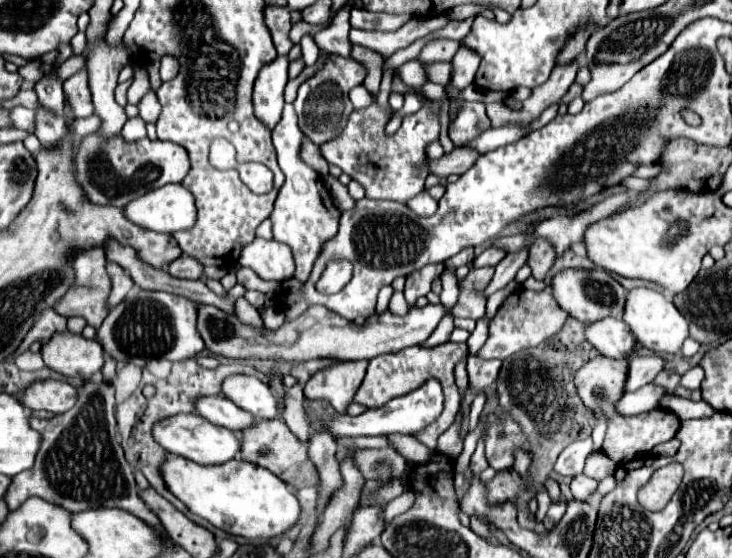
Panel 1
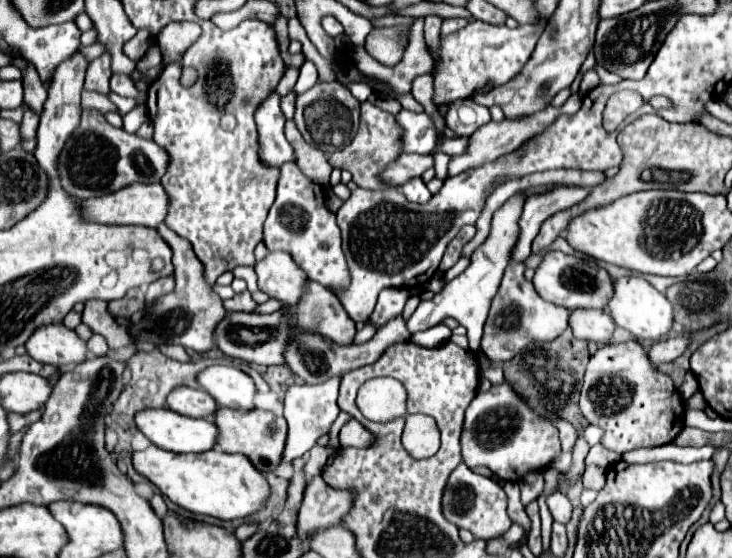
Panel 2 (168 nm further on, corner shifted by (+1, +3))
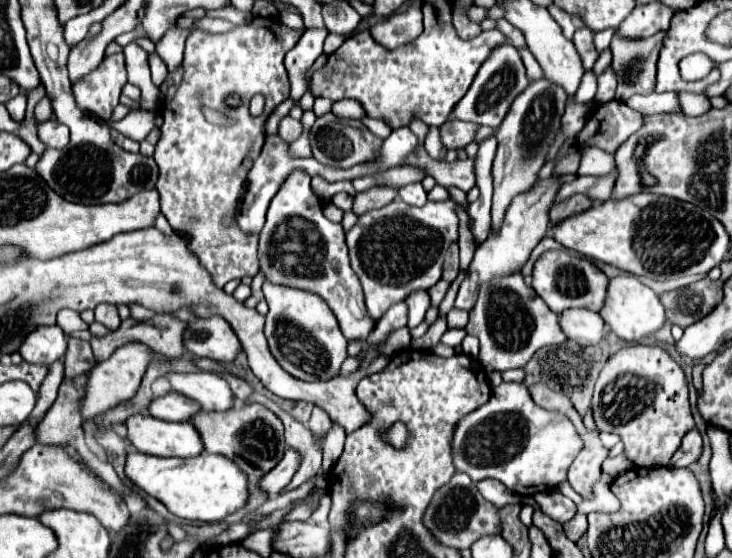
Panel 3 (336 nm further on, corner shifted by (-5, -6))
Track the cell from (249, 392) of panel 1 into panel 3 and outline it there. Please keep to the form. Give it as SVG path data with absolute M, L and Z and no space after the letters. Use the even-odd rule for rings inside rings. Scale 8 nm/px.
M166 373L164 377L170 381L172 391L194 399L204 411L226 411L232 407L232 391L216 373Z

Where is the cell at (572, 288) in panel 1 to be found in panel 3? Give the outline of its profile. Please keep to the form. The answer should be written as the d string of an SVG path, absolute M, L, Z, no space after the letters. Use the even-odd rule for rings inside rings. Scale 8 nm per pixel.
M552 249L542 253L542 257L536 259L534 271L532 271L534 291L544 299L544 303L554 313L562 313L564 309L570 309L570 307L600 311L600 305L604 305L604 297L606 297L606 285L608 285L608 277L590 259L572 255L566 249L560 249L560 251Z

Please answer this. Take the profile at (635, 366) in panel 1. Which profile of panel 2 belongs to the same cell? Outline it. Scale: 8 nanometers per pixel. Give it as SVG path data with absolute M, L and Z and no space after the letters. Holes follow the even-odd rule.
M686 334L684 336L676 336L676 338L668 338L668 340L662 340L662 342L656 342L648 350L648 360L652 362L654 368L658 368L660 364L674 362L678 356L682 356L686 346L688 346Z

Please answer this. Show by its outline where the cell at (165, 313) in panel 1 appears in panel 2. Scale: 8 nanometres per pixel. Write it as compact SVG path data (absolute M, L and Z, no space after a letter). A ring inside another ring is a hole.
M164 224L158 226L158 232L160 232L162 238L168 240L168 244L172 248L172 263L176 281L174 292L170 292L166 296L160 296L148 308L144 306L144 310L140 314L130 318L128 332L136 342L142 342L142 338L146 336L146 346L148 348L158 350L164 344L178 344L178 346L184 346L186 350L208 352L214 346L214 340L212 340L214 324L218 324L222 314L226 314L226 310L222 306L222 300L214 292L214 286L206 280L202 262L194 256L194 250L190 248L190 242L182 240L178 234L170 232L170 228L166 228Z

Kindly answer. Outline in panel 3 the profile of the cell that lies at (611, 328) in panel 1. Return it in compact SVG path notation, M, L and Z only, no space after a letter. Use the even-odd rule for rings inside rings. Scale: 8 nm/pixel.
M566 309L560 313L560 327L564 335L580 345L596 345L604 335L606 327L598 313L588 309Z

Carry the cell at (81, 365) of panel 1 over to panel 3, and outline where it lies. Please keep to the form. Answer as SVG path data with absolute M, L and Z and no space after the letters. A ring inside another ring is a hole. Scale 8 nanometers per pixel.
M58 325L36 327L28 337L22 341L18 353L28 363L42 363L50 365L58 357L62 357L68 349L68 337Z

